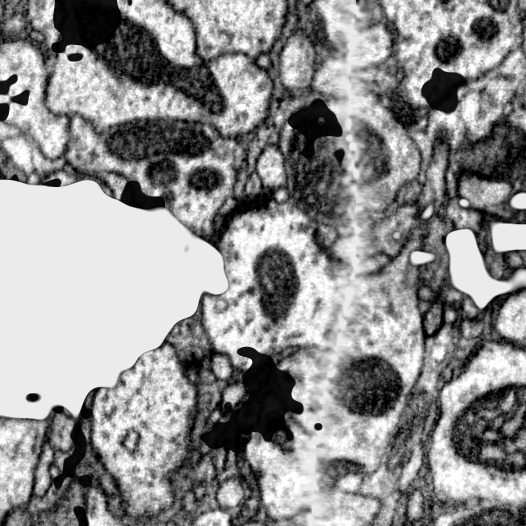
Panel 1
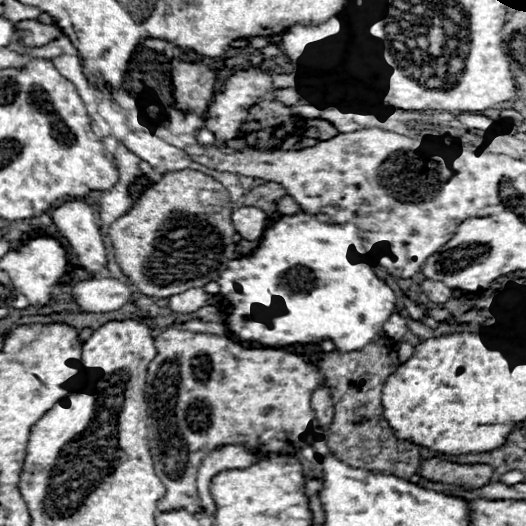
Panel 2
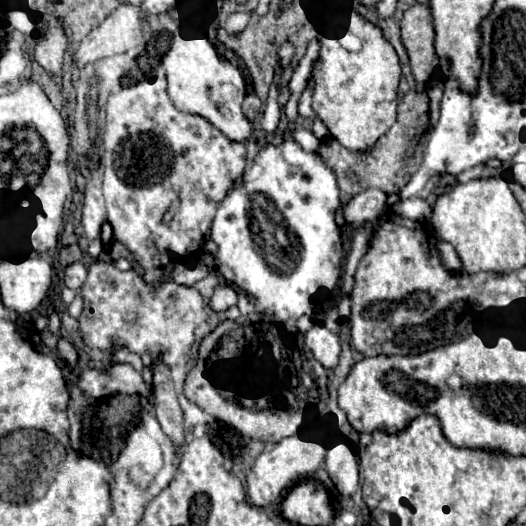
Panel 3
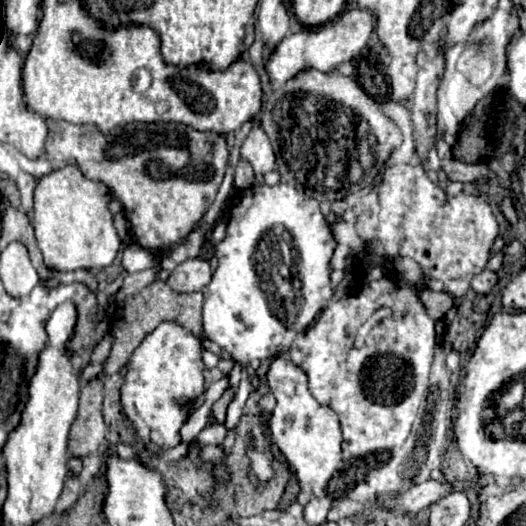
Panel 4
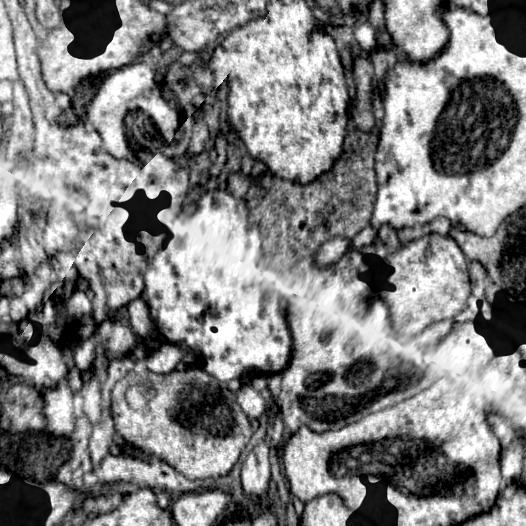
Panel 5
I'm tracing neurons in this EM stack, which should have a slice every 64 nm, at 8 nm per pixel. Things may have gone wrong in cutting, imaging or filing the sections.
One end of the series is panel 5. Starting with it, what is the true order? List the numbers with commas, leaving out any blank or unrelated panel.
5, 2, 1, 3, 4

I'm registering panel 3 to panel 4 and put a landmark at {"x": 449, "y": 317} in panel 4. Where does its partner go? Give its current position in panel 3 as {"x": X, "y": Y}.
{"x": 98, "y": 234}

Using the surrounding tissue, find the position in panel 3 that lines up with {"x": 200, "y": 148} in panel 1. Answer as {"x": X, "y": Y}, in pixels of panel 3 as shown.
{"x": 394, "y": 336}

